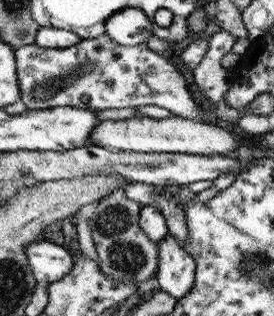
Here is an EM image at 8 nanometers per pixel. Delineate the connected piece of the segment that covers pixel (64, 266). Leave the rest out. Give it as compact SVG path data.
M32 242L26 246L26 261L36 283L56 282L72 270L72 256L52 242Z

